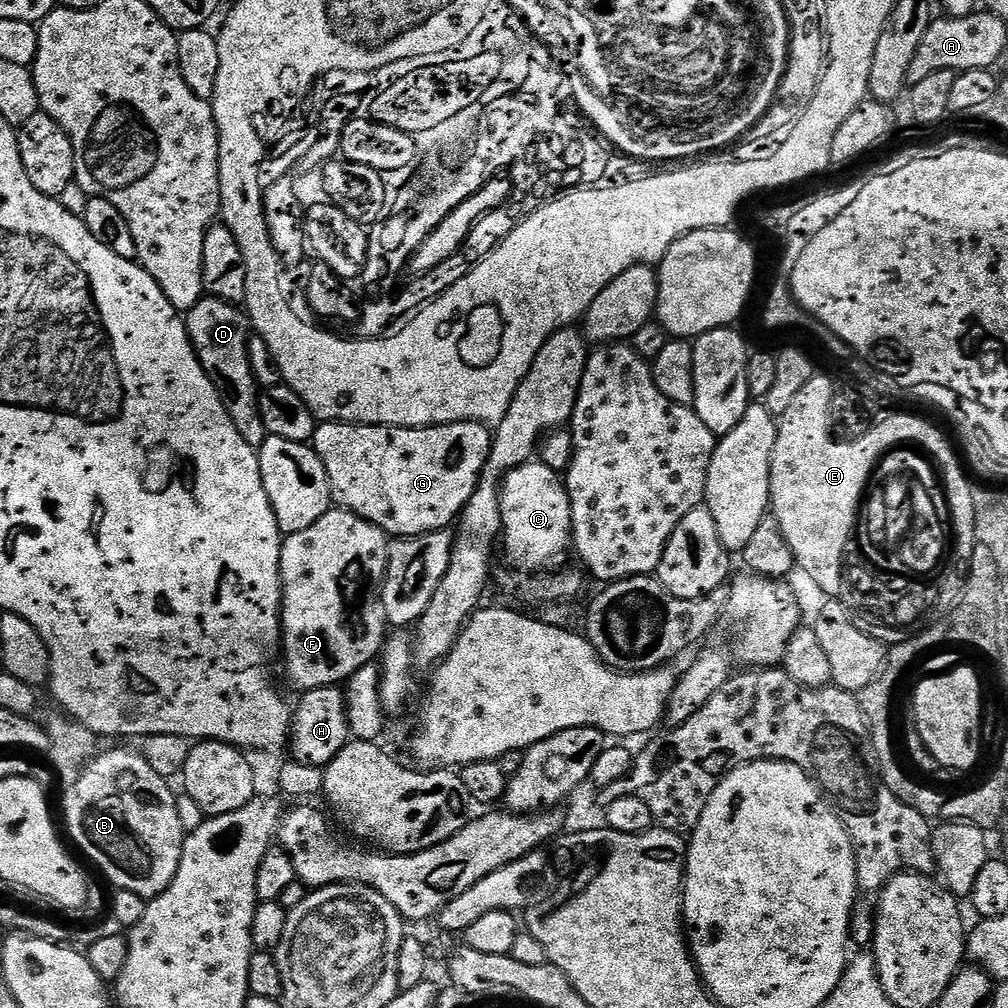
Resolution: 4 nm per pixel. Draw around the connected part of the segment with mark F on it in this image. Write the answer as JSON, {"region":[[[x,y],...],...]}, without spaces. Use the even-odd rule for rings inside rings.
{"region":[[[333,507],[314,526],[306,526],[306,530],[294,532],[283,537],[280,545],[280,627],[282,629],[282,660],[284,656],[284,668],[288,671],[288,676],[292,679],[292,684],[299,690],[310,688],[331,688],[340,686],[347,681],[348,677],[353,676],[363,664],[371,664],[381,655],[386,643],[384,628],[386,621],[384,618],[384,607],[380,601],[380,584],[368,572],[382,574],[388,568],[388,545],[390,537],[378,526],[358,518],[358,514],[346,512],[342,508]]]}

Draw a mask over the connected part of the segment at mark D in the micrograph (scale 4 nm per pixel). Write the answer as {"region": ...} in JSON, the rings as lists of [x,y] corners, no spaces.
{"region":[[[201,298],[186,314],[188,336],[192,339],[192,349],[206,370],[210,382],[218,390],[224,408],[230,414],[238,434],[246,438],[250,447],[259,450],[263,446],[266,433],[260,417],[258,385],[248,361],[250,321],[235,304],[224,300]]]}

